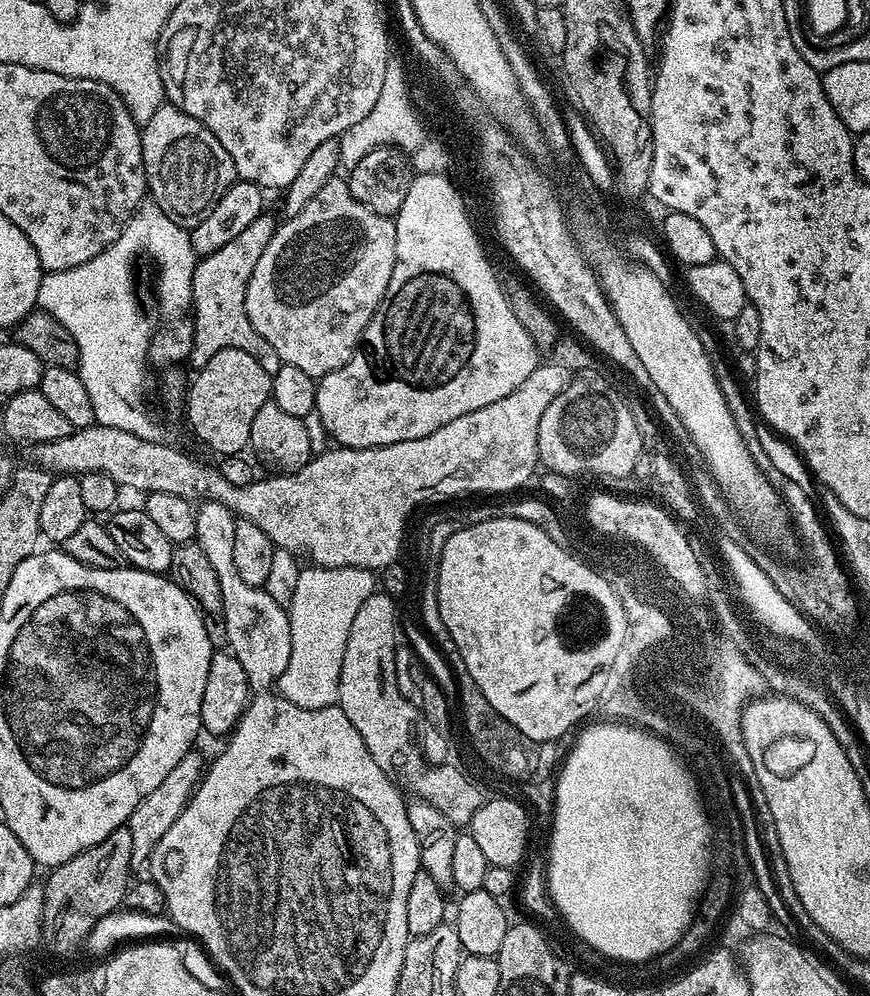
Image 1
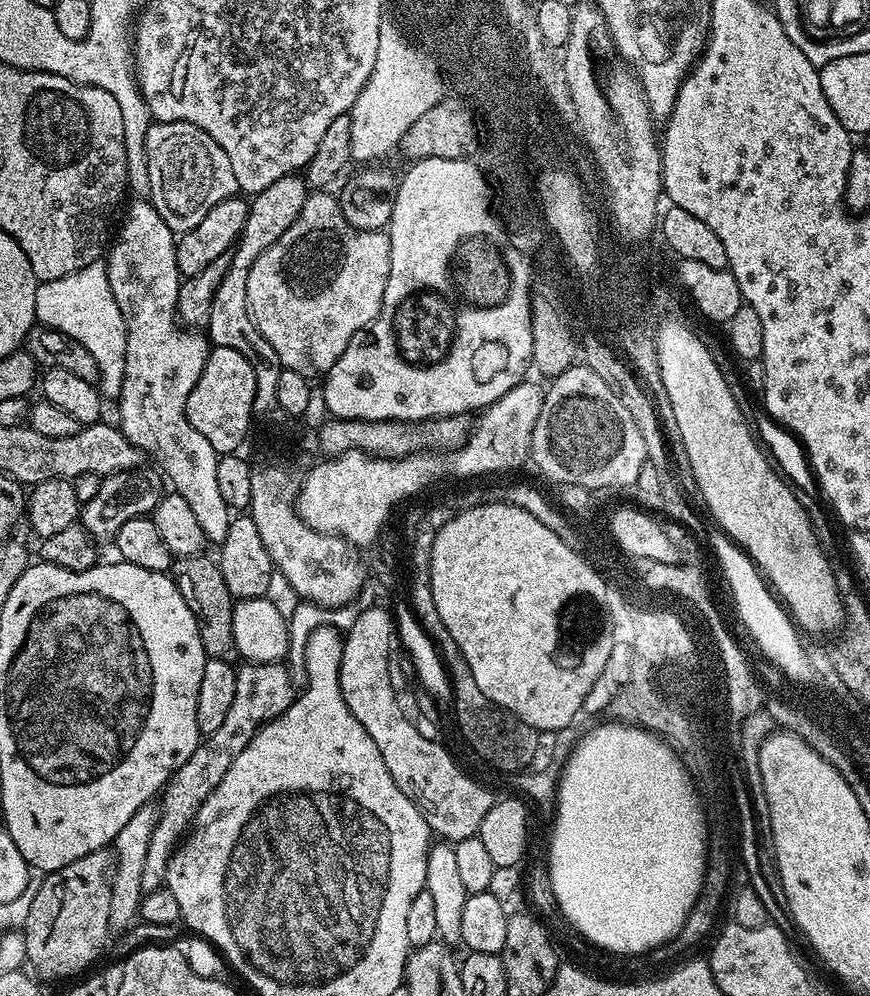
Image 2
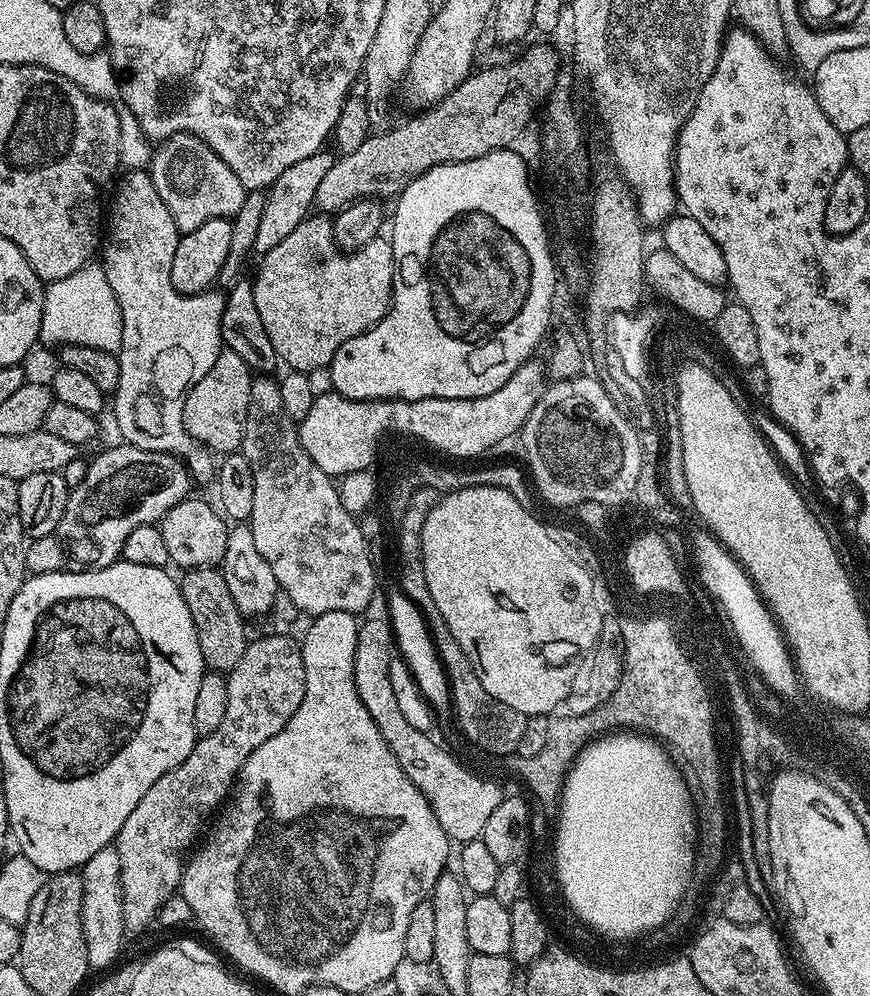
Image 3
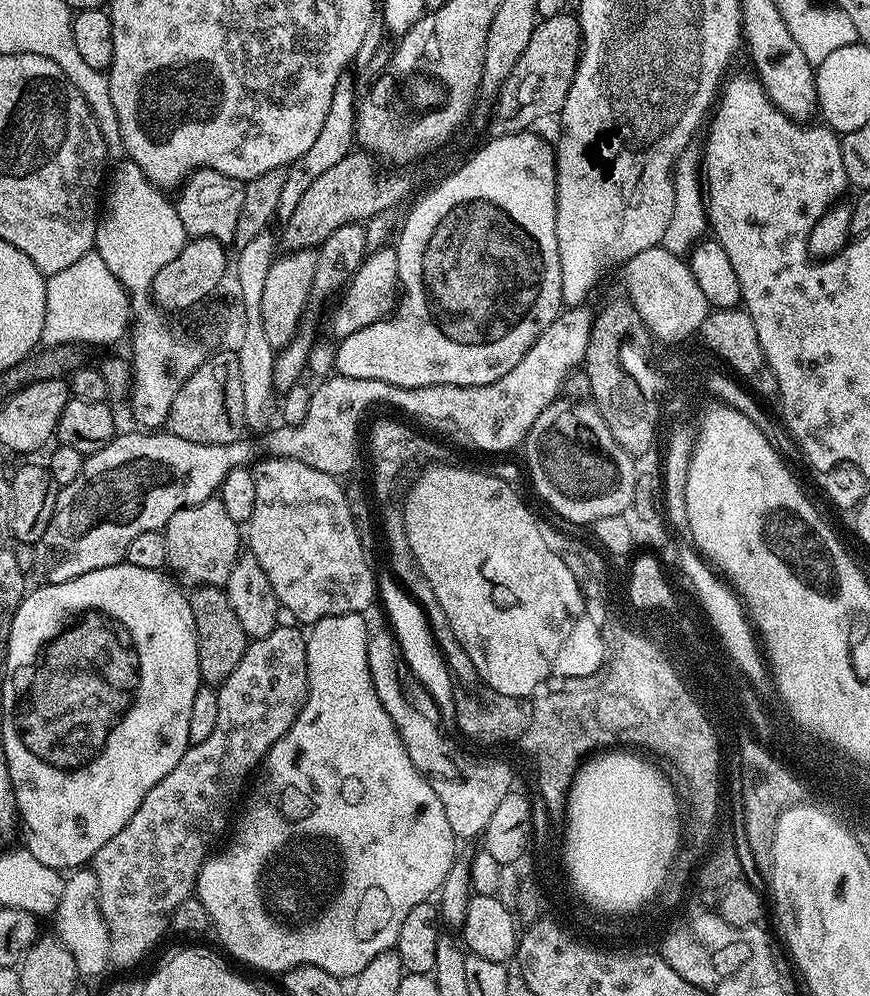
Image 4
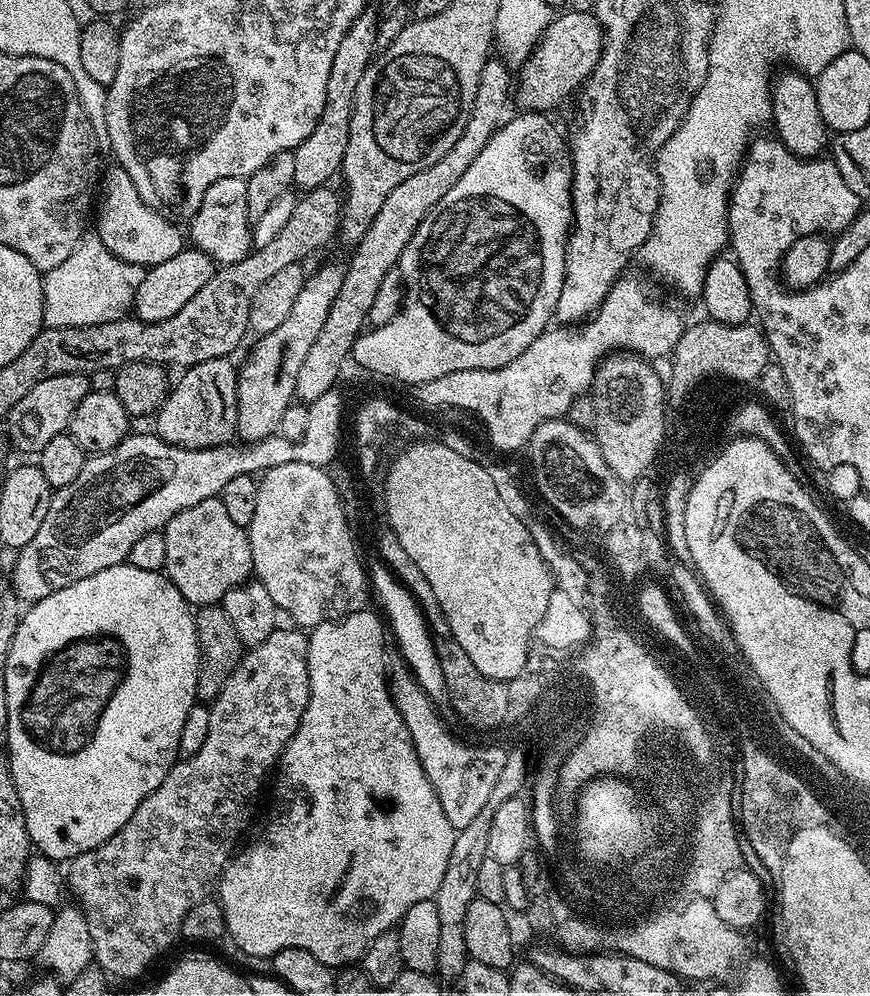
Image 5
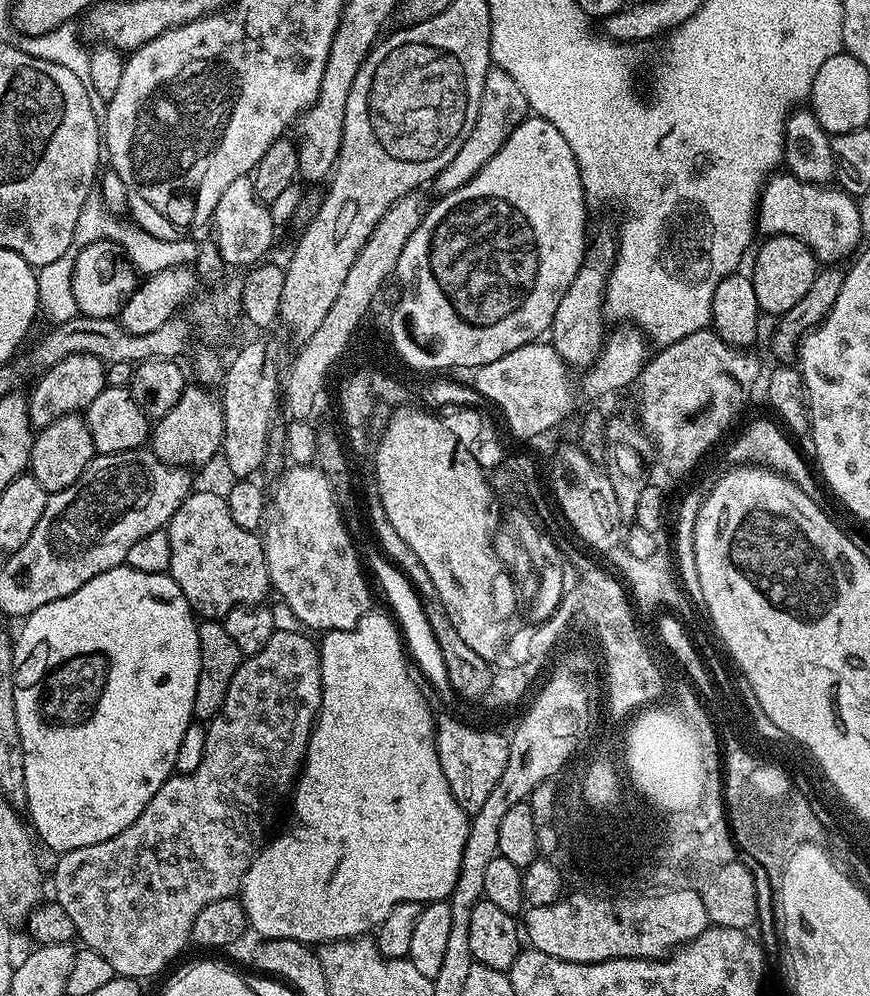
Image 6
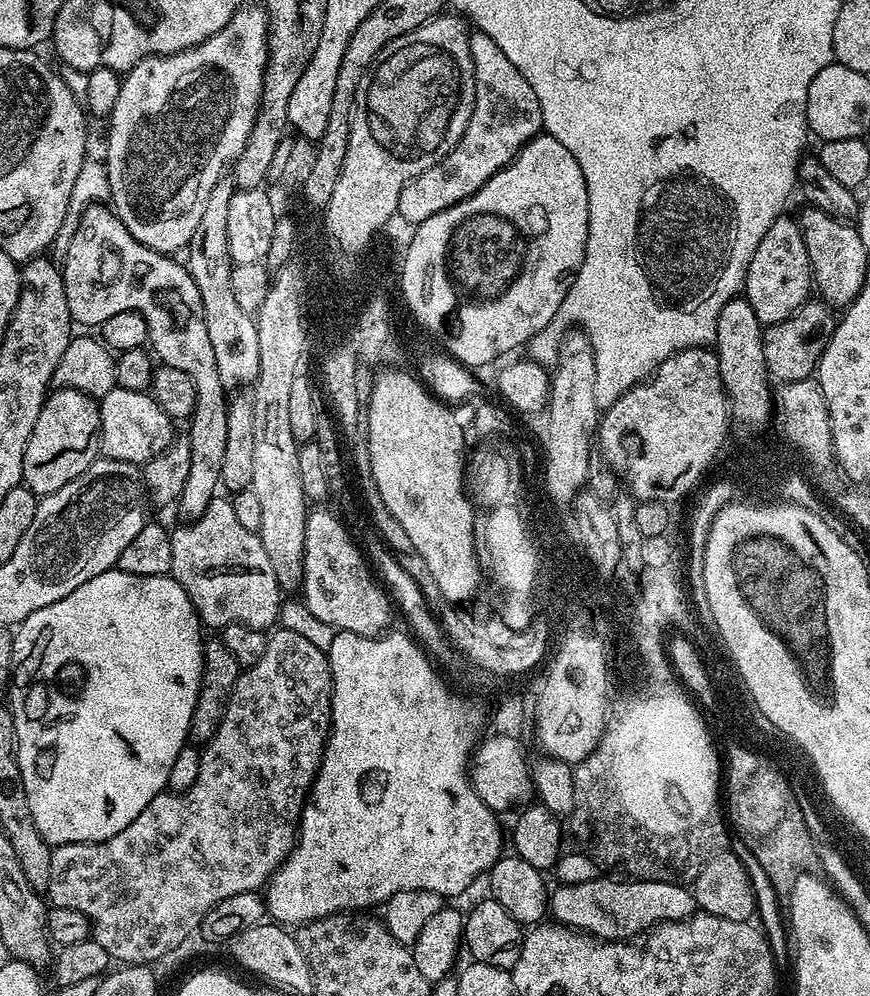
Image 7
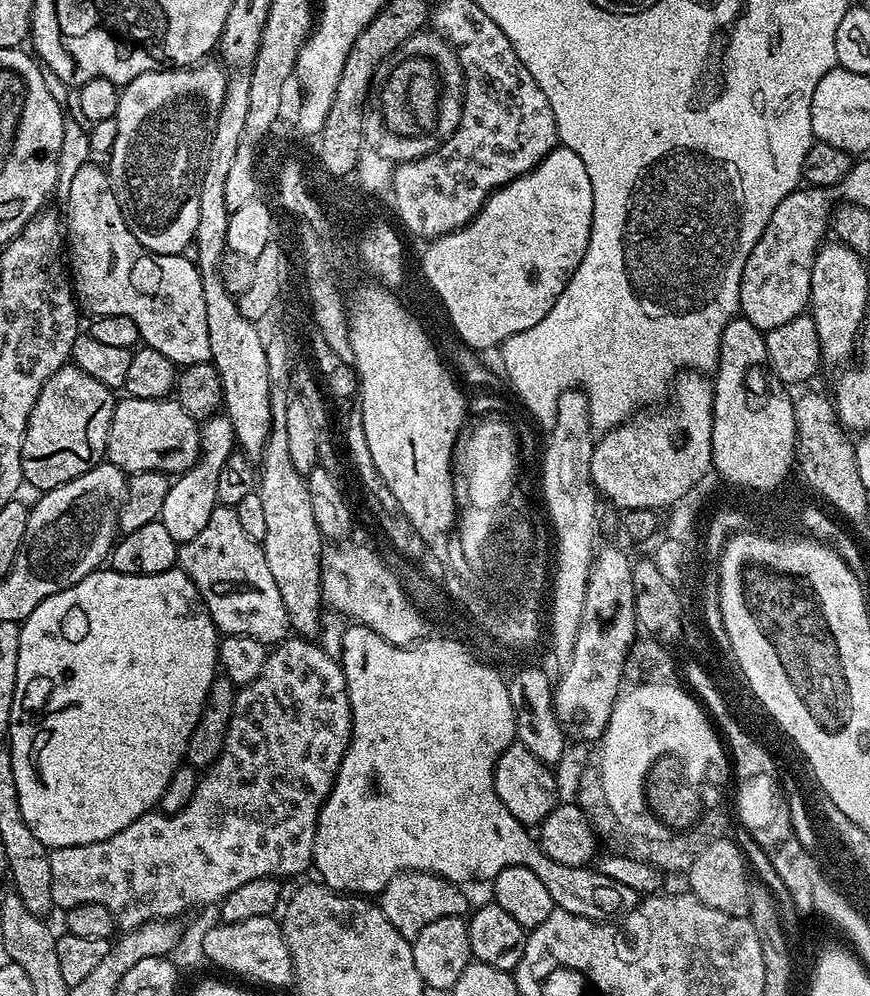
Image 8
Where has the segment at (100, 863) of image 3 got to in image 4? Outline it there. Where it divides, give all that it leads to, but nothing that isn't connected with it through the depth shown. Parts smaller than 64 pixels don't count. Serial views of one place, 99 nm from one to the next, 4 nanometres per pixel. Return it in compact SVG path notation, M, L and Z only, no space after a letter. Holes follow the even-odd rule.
M81 866L75 869L75 871L65 879L65 889L62 890L60 904L54 913L54 919L56 919L56 928L54 928L55 935L59 936L60 941L66 946L66 950L70 950L70 954L74 954L76 970L81 977L100 976L107 968L110 968L108 958L110 954L110 934L106 930L106 922L102 918L100 898L96 893L97 890L98 878L92 873L91 867Z

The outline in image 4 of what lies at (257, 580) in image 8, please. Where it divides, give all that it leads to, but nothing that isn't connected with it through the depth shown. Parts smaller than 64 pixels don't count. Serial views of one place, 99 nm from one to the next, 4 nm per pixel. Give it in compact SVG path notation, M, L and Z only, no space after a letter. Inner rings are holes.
M219 498L178 510L162 531L166 538L167 567L181 585L227 585L230 570L234 570L234 562L242 555L242 528L226 514Z

